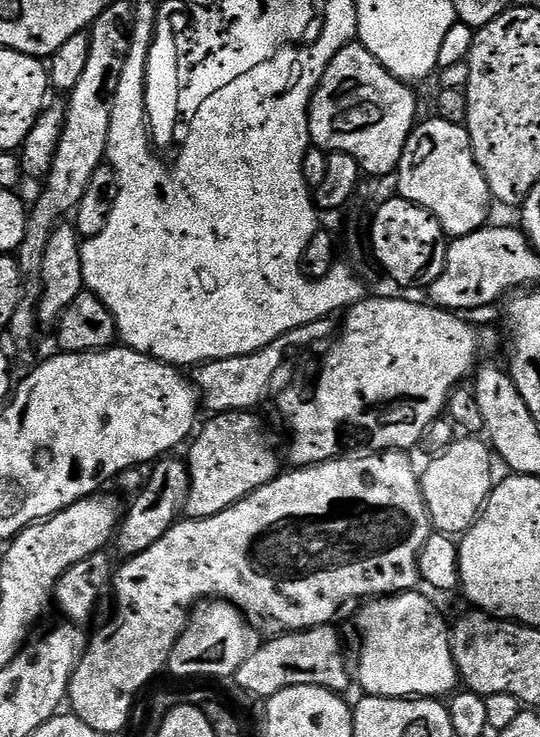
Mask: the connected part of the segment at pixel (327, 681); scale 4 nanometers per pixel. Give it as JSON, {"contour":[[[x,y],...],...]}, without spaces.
{"contour":[[[335,627],[305,628],[302,632],[285,632],[282,636],[273,636],[265,639],[264,645],[253,647],[251,654],[242,662],[236,671],[234,683],[244,692],[252,696],[267,698],[294,686],[318,686],[337,694],[347,693],[348,683],[353,683],[354,676],[350,671],[350,660],[344,657],[344,644],[335,632]]]}

